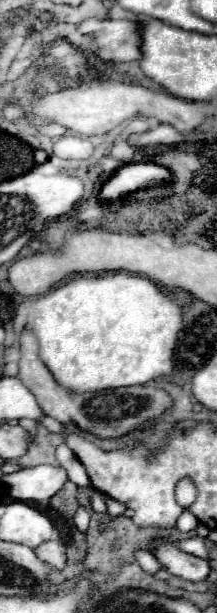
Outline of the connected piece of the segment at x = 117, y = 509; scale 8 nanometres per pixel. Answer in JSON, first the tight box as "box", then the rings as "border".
{"box":[105,498,127,518],"border":[[[107,498],[105,504],[107,504],[107,516],[109,516],[109,518],[119,518],[119,516],[123,516],[125,510],[127,510],[125,504],[121,504],[119,500],[113,500],[113,498]]]}

